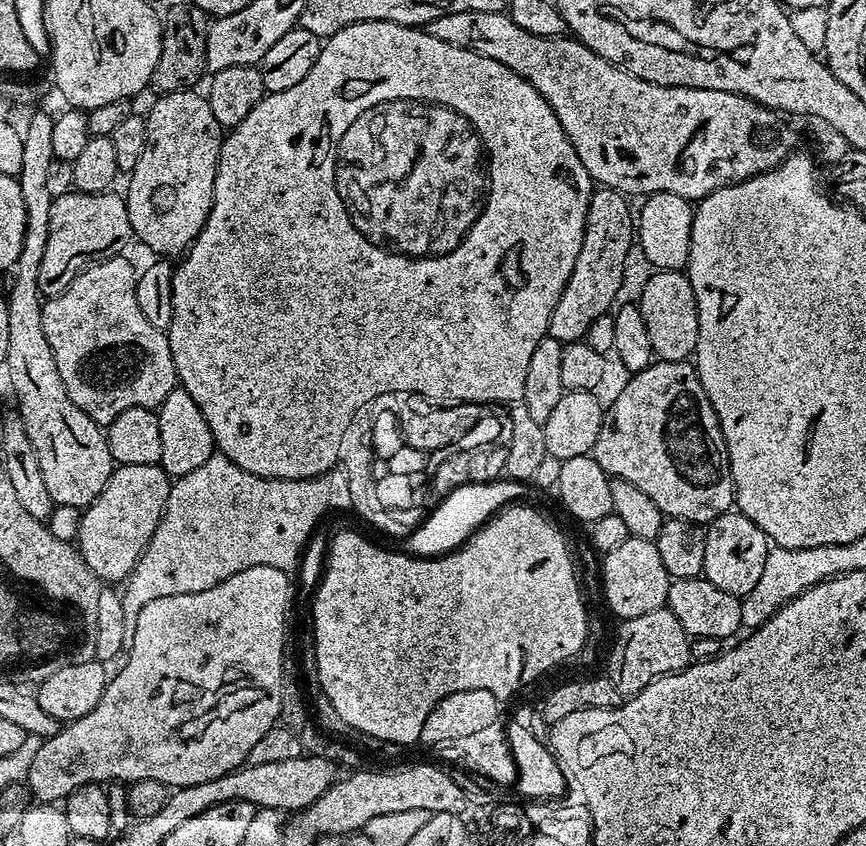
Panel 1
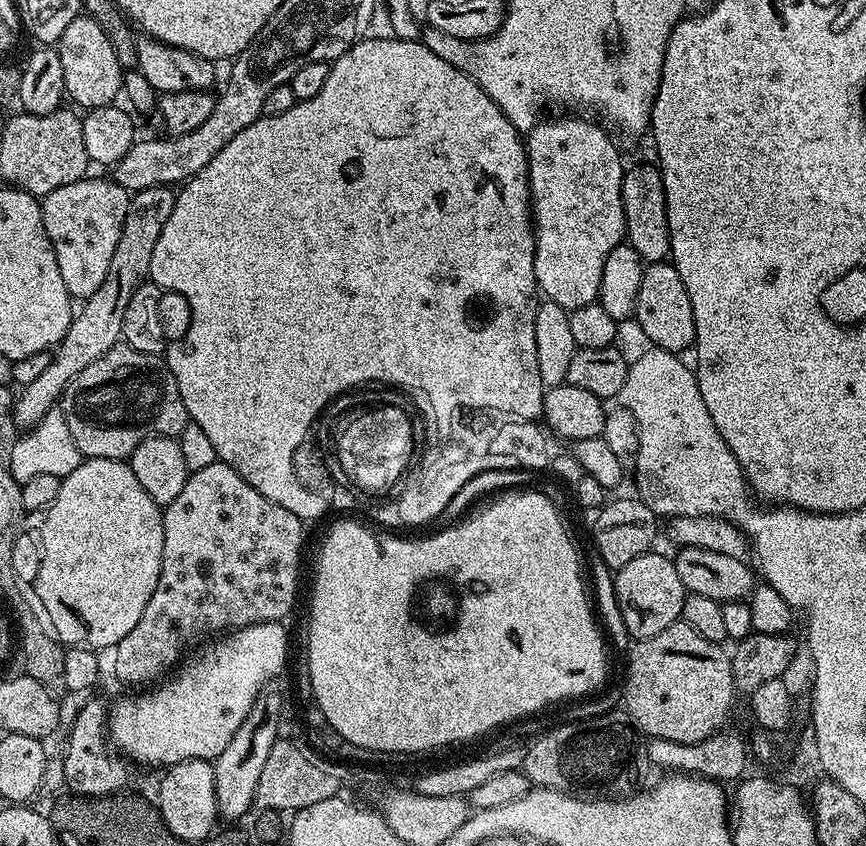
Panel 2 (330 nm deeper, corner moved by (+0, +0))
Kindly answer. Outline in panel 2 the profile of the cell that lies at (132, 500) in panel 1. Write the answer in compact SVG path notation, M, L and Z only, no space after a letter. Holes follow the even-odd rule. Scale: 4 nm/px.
M88 458L78 466L78 470L74 470L70 475L61 479L58 494L53 498L52 503L48 505L43 516L44 521L40 524L40 569L36 572L36 592L40 595L40 600L44 603L45 610L48 611L49 617L47 616L47 619L50 621L50 627L56 639L65 646L83 646L97 650L103 650L103 648L108 648L107 650L115 649L116 644L122 642L122 638L126 638L126 634L130 634L130 630L134 630L134 626L138 626L138 622L142 618L142 610L146 610L146 602L150 602L150 594L154 594L154 586L158 586L158 574L162 566L162 538L164 537L164 514L161 505L156 504L154 498L150 498L150 494L146 494L146 490L142 490L138 478L134 478L134 470L132 469L131 463L123 460L94 460Z

